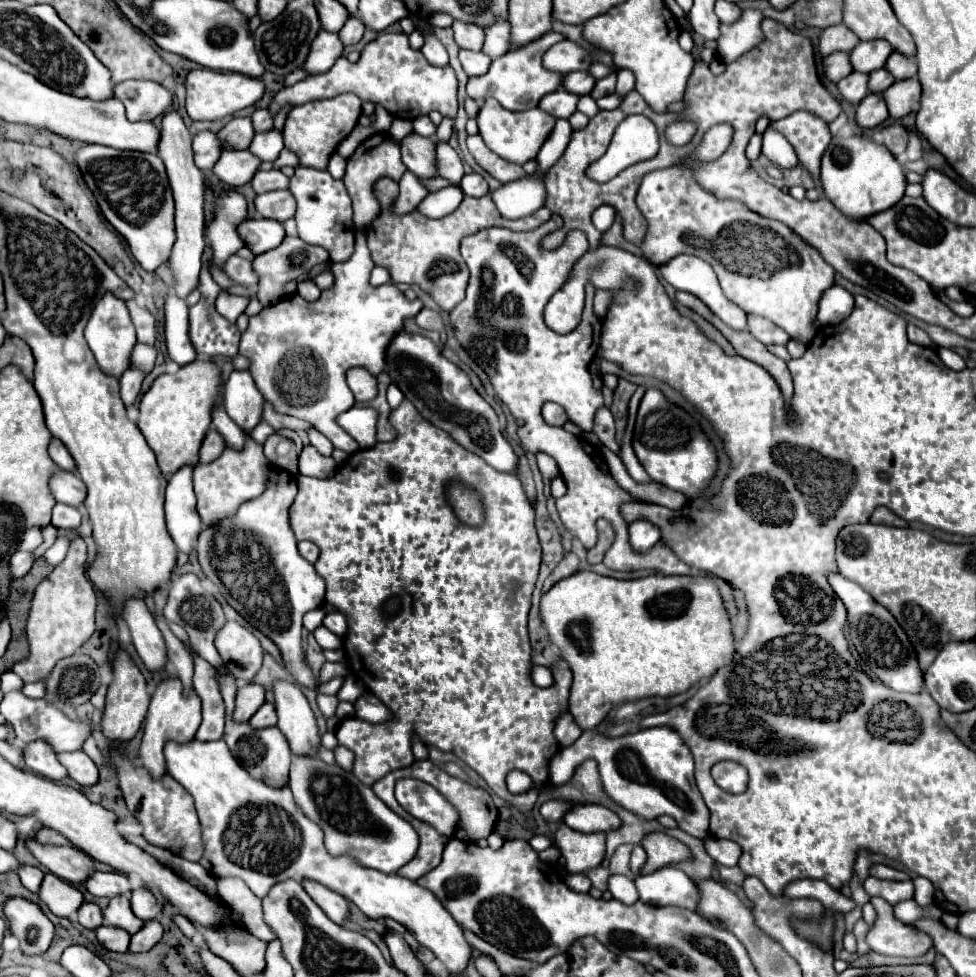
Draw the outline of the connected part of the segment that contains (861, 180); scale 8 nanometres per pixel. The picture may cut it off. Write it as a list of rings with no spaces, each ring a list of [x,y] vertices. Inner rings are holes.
[[[866,136],[834,138],[822,158],[822,188],[824,196],[838,208],[842,214],[852,216],[852,220],[864,220],[874,212],[882,212],[894,206],[906,188],[906,174],[890,150]]]

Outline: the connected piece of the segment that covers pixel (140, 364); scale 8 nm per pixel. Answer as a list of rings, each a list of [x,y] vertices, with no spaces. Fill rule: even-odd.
[[[136,344],[134,350],[132,350],[132,356],[130,356],[130,366],[140,368],[146,374],[150,374],[152,368],[154,368],[154,360],[156,360],[156,350],[154,348],[150,348],[146,344]]]

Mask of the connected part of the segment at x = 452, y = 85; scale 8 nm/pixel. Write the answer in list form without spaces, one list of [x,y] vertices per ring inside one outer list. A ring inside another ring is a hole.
[[[404,32],[398,34],[380,34],[376,40],[368,42],[360,59],[356,64],[350,64],[344,56],[336,60],[336,64],[326,74],[314,74],[306,80],[282,88],[272,104],[270,110],[276,114],[286,104],[306,104],[310,100],[338,96],[342,92],[354,92],[362,100],[378,102],[382,104],[390,114],[398,114],[398,118],[414,120],[422,114],[428,114],[432,110],[438,110],[442,116],[456,116],[458,110],[458,80],[450,66],[446,68],[434,68],[428,64],[424,54],[420,50],[412,50],[408,44],[408,36]]]

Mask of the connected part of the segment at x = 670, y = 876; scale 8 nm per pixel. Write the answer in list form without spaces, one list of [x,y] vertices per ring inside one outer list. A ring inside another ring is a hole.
[[[664,866],[652,874],[636,878],[636,888],[640,900],[654,906],[680,906],[696,910],[700,898],[694,880],[672,866]]]

